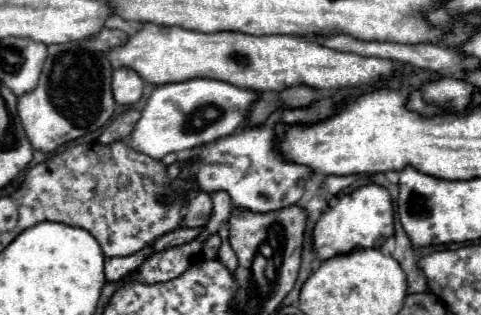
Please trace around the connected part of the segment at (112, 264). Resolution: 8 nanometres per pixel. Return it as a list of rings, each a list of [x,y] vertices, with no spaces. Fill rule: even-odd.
[[[146,246],[144,250],[138,250],[132,256],[124,258],[106,258],[106,280],[118,282],[122,276],[126,276],[130,270],[136,270],[142,266],[144,260],[148,260],[154,254],[154,246]]]

